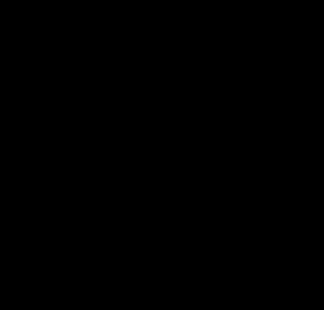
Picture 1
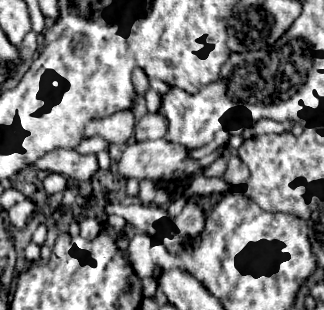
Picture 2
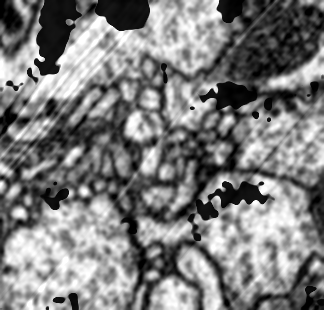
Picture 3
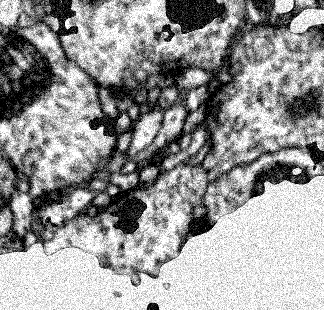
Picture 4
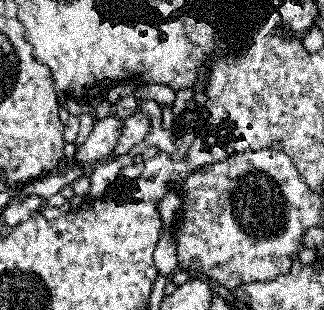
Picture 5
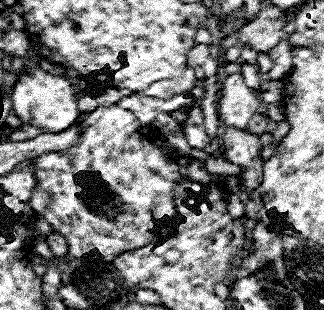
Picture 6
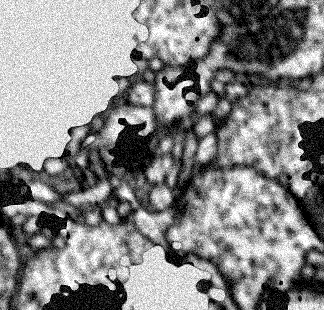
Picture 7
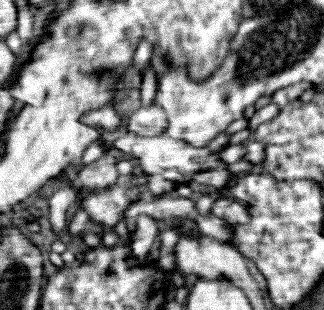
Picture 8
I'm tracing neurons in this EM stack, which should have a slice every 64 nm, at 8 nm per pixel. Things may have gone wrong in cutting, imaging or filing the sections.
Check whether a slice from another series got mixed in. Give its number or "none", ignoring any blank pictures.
none

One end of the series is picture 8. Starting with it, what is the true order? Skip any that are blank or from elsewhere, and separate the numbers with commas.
8, 2, 3, 7, 6, 5, 4

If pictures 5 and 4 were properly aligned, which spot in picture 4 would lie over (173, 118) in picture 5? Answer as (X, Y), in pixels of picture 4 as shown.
(208, 103)

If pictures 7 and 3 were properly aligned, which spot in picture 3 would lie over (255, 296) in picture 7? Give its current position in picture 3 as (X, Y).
(247, 300)

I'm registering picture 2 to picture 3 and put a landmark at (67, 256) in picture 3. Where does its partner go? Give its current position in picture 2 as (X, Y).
(76, 285)

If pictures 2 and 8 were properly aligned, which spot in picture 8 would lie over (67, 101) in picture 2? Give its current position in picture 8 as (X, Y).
(60, 92)

